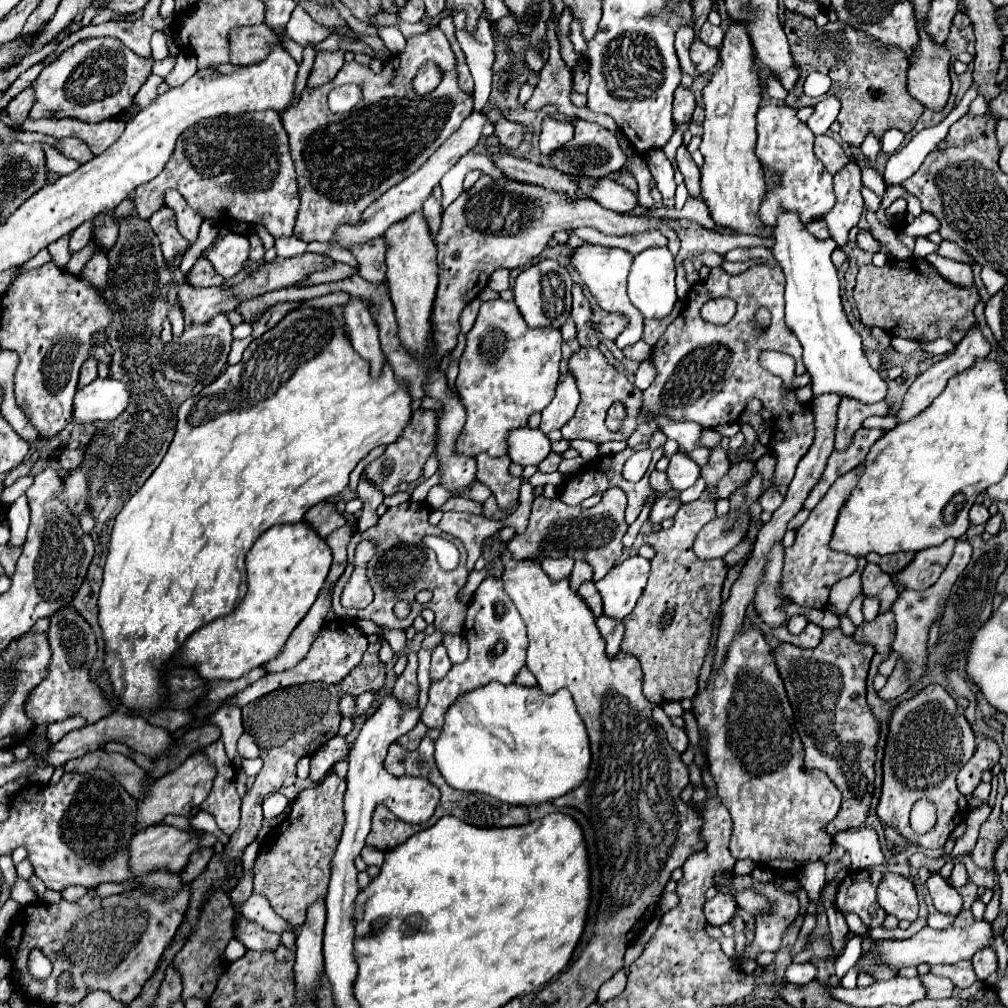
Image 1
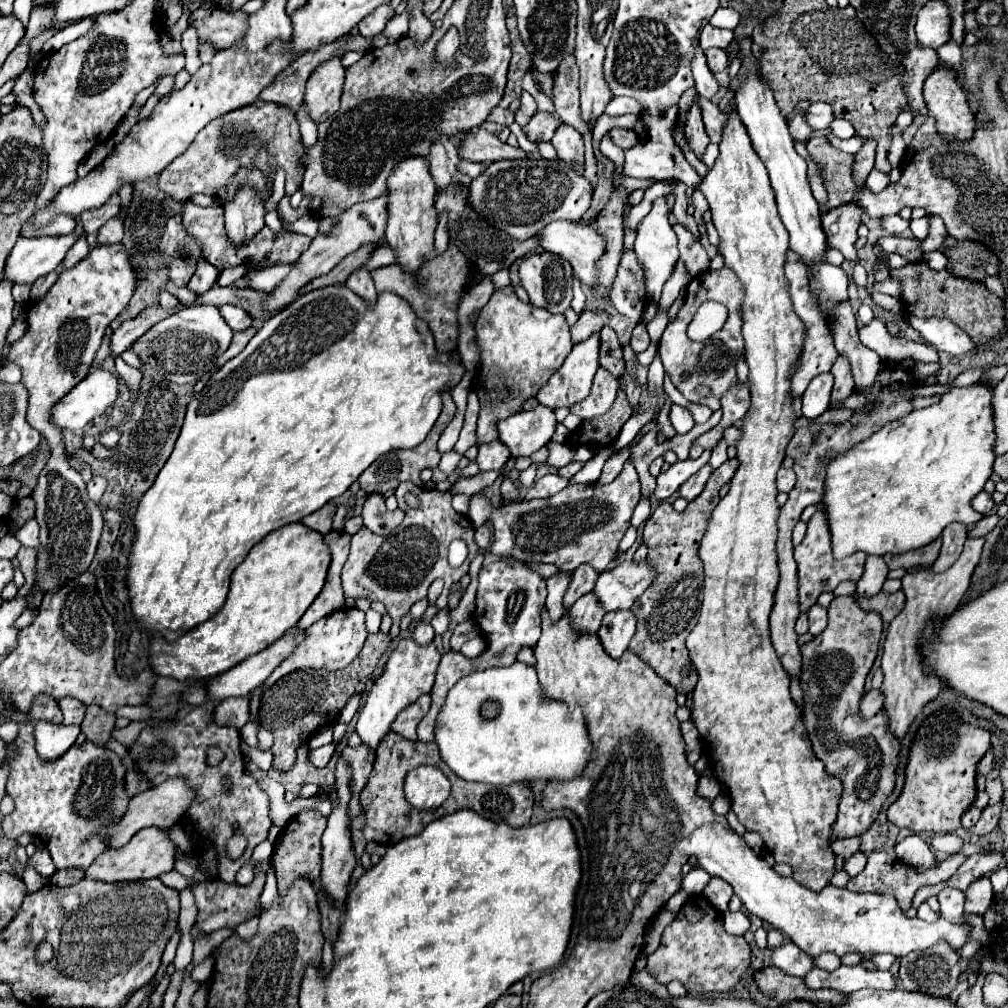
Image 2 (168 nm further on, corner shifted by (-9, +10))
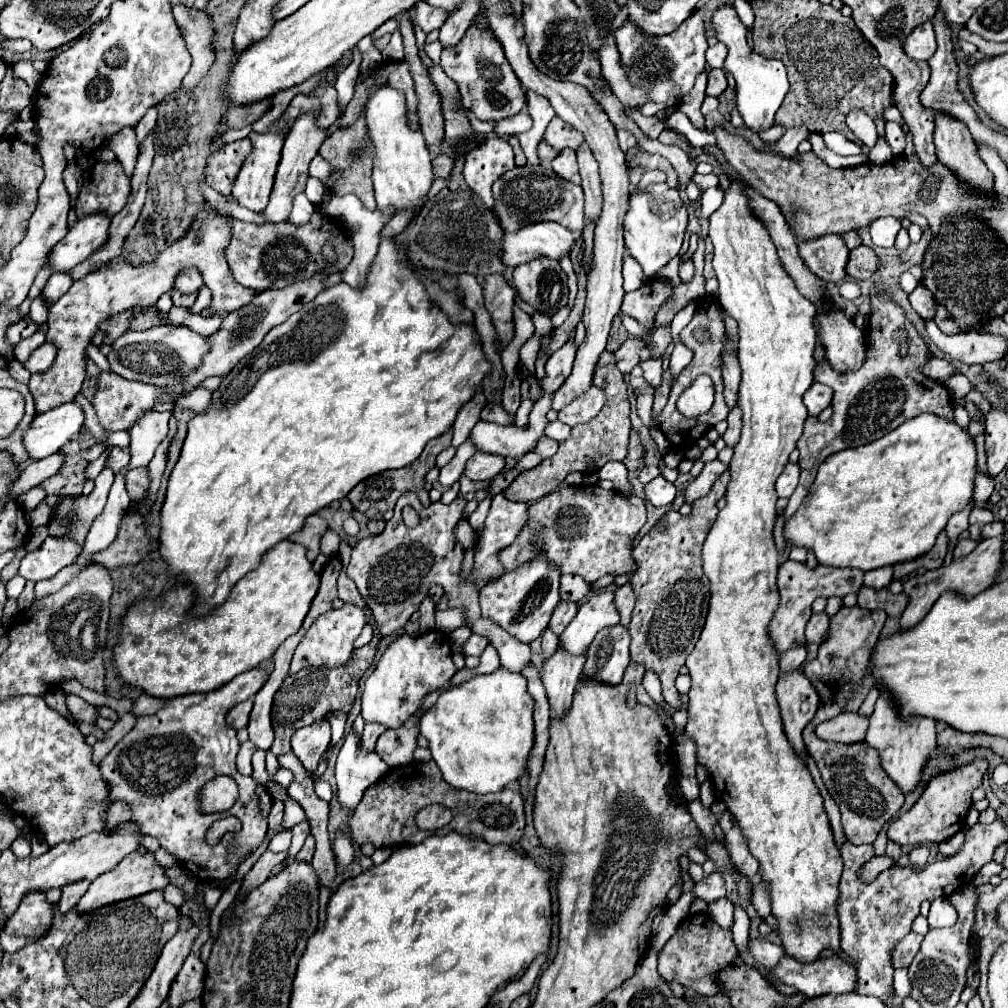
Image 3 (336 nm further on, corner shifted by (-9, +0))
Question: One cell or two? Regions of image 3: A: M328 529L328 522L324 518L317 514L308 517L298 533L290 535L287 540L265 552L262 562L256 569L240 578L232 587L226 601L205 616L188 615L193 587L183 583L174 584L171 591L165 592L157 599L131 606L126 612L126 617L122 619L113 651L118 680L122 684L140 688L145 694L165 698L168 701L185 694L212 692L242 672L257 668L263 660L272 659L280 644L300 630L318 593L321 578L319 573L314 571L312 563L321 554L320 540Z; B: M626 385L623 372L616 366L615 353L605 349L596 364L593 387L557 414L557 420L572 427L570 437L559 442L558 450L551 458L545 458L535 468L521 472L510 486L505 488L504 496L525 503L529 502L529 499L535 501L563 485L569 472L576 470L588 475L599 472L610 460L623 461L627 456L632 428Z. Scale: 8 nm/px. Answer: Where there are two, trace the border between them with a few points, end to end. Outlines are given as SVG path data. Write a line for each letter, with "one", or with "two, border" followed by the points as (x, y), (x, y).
A: two, border (287, 540), (290, 539), (299, 543), (306, 550), (307, 559), (311, 563)
B: two, border (593, 386), (601, 387), (605, 393), (606, 398), (602, 409), (594, 418), (572, 427)

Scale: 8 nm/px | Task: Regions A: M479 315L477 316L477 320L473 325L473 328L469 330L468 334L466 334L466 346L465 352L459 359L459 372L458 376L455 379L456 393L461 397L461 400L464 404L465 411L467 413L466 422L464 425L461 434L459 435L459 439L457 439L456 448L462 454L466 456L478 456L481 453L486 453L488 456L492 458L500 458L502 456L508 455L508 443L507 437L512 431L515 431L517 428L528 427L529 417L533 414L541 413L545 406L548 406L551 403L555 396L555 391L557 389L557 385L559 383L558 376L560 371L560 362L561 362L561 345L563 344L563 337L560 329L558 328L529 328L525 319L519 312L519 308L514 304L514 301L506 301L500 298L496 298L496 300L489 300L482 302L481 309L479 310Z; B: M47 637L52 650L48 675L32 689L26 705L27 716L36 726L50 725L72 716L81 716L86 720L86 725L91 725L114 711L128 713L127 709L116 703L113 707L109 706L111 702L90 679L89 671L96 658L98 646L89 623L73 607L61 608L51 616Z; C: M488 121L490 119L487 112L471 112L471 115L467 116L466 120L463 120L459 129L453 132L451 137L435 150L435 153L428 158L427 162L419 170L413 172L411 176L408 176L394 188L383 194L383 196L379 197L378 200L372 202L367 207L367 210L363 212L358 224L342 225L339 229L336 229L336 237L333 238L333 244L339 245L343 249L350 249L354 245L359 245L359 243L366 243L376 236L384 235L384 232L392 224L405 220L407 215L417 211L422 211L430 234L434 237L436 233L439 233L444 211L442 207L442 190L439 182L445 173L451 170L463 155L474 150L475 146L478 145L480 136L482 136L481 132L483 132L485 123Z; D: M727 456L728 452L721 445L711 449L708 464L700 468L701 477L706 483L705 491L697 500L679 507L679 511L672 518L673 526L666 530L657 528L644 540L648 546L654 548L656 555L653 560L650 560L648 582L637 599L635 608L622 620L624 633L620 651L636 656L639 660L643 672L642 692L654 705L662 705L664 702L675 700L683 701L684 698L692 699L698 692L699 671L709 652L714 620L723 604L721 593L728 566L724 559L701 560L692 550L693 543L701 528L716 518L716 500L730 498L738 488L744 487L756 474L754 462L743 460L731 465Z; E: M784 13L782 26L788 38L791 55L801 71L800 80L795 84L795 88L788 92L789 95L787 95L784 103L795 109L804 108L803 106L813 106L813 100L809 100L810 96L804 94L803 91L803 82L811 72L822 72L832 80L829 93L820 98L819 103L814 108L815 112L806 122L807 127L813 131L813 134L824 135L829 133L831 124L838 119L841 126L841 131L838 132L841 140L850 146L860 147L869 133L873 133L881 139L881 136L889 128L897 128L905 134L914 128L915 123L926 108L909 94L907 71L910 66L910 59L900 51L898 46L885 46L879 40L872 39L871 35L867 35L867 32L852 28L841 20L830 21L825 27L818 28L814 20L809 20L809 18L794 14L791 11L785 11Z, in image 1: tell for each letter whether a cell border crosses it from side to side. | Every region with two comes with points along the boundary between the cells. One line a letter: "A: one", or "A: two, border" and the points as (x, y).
A: one
B: one
C: two, border (438, 185), (422, 203), (422, 210)
D: two, border (730, 464), (726, 473), (715, 486), (715, 491), (705, 491)
E: two, border (829, 93), (834, 93), (839, 99), (838, 118)

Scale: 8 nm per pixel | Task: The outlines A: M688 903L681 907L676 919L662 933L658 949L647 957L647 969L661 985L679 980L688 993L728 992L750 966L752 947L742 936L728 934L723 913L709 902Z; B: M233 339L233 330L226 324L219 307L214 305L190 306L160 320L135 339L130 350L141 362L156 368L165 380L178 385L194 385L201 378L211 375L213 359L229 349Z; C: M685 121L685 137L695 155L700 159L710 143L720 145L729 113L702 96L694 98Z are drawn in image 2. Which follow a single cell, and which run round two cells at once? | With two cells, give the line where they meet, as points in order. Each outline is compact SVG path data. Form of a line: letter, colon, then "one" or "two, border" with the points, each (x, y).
A: one
B: one
C: two, border (697, 98), (703, 126), (711, 142)

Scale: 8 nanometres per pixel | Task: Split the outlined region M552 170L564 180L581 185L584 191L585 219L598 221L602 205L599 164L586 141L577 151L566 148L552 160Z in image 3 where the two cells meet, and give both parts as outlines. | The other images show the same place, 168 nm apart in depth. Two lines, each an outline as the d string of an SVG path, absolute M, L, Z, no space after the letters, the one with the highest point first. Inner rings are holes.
M583 141L577 149L577 164L579 164L581 186L584 191L585 219L598 221L602 205L599 164L586 141Z
M571 148L560 151L558 156L552 160L551 167L557 176L581 185L582 178L579 173L579 164L577 164L577 151L571 150Z

